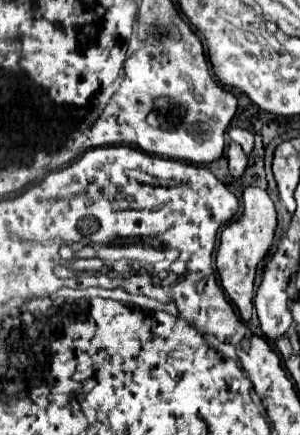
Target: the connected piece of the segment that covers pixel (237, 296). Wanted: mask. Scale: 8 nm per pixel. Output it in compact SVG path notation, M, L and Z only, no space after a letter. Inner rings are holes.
M247 187L243 193L243 215L233 219L221 233L221 243L217 251L217 271L221 275L221 285L229 299L237 305L243 321L249 321L253 315L253 293L255 293L255 277L261 269L267 253L273 247L277 227L275 205L263 189Z

